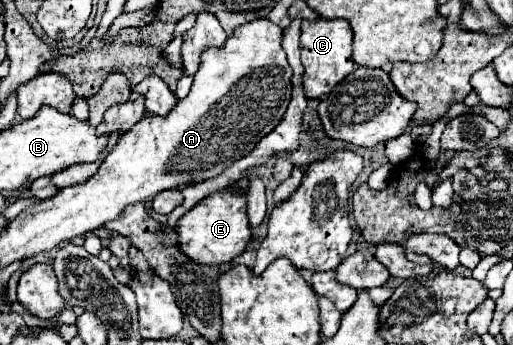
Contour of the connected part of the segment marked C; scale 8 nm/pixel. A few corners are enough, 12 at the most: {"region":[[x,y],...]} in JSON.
{"region":[[303,20],[307,98],[353,72],[347,20]]}

